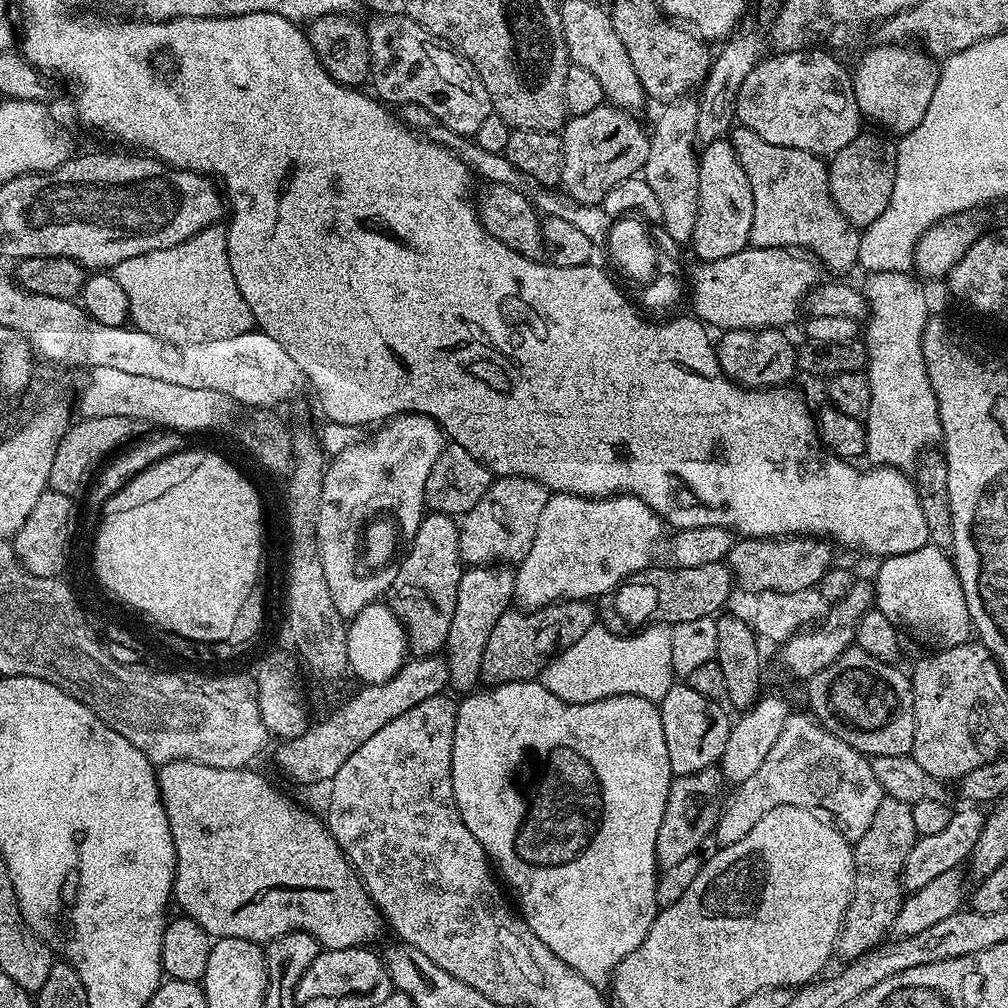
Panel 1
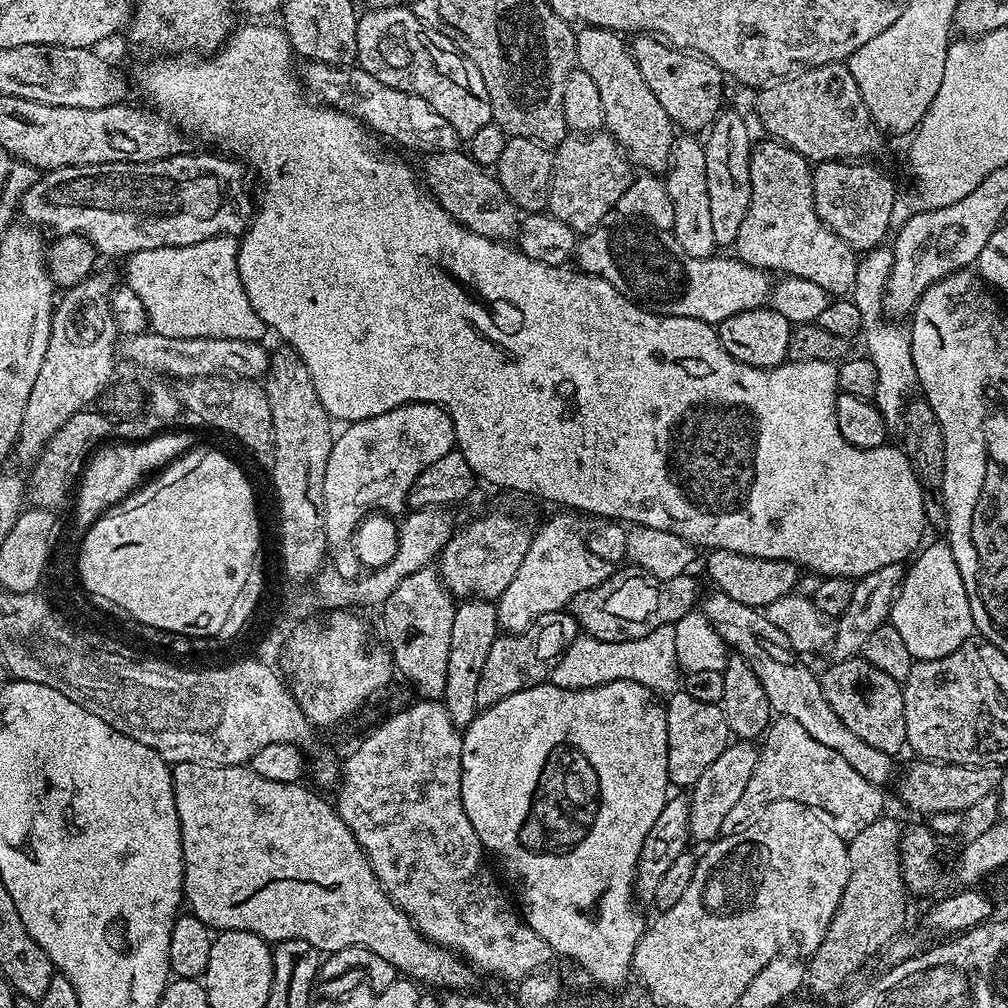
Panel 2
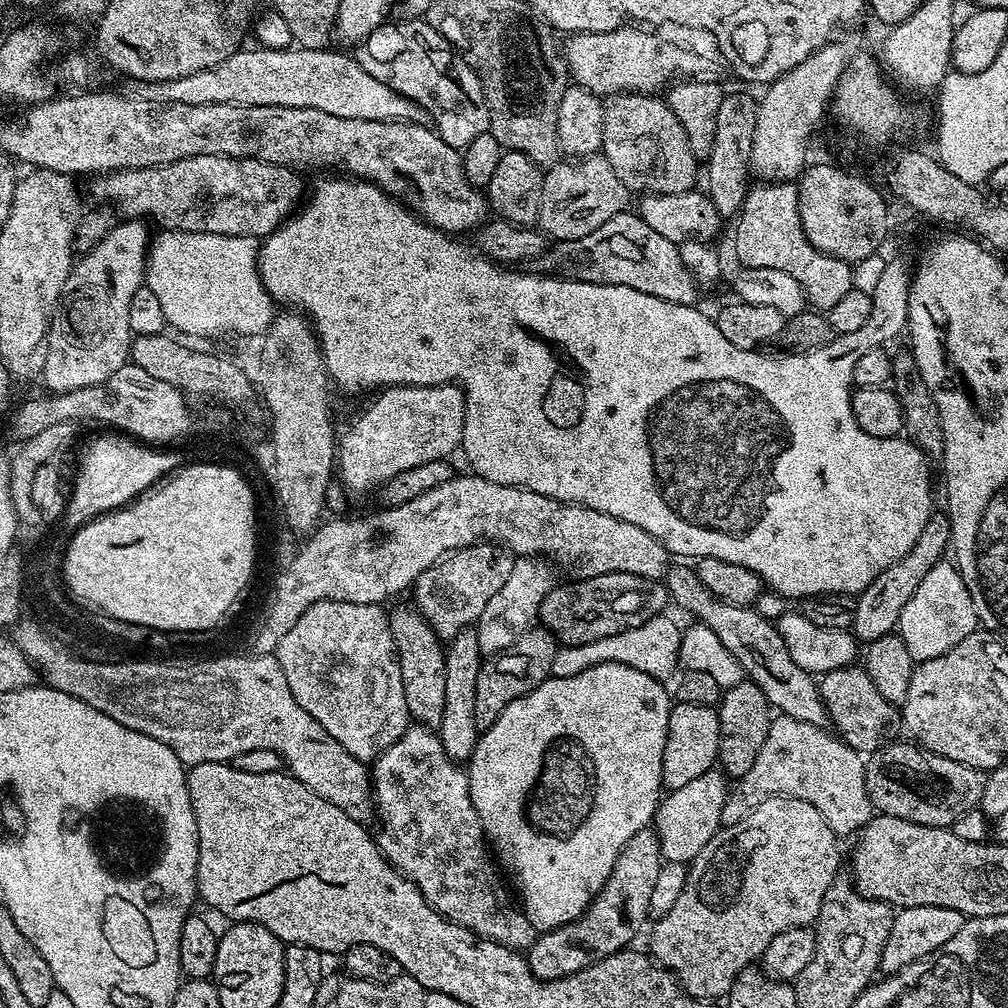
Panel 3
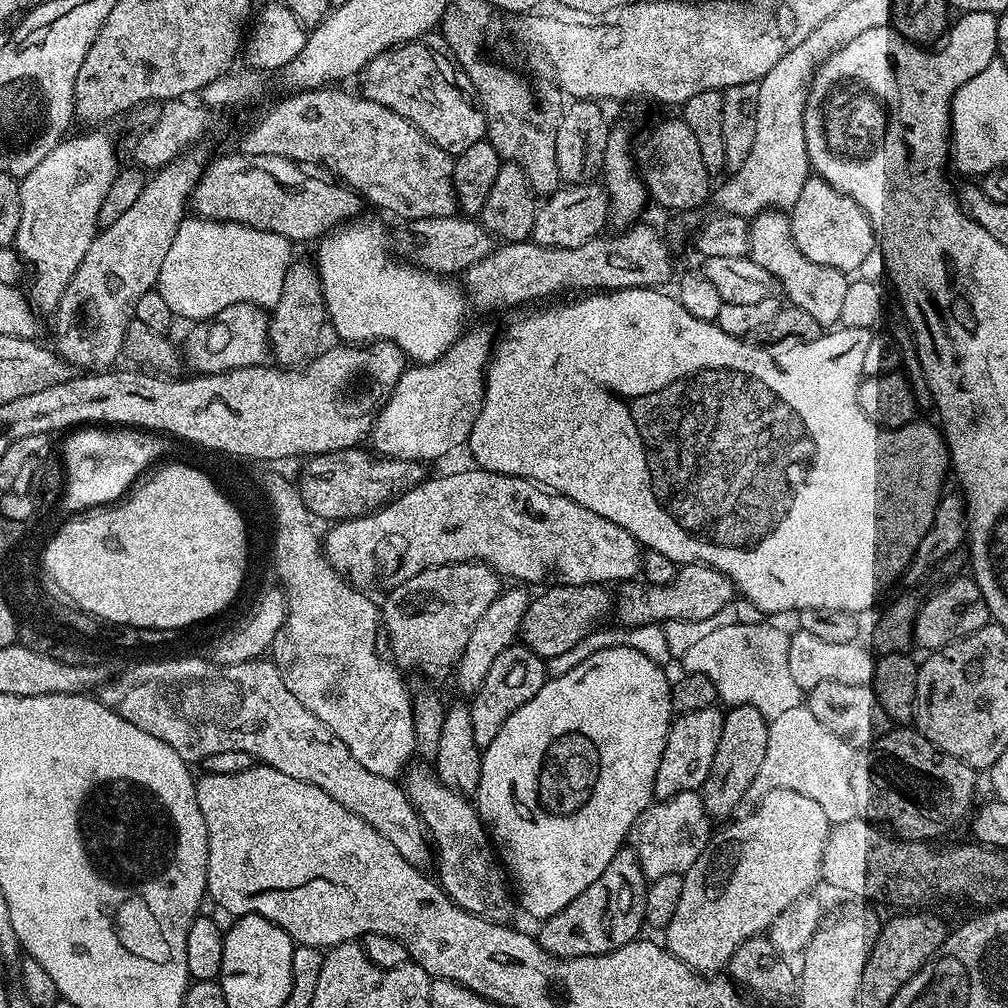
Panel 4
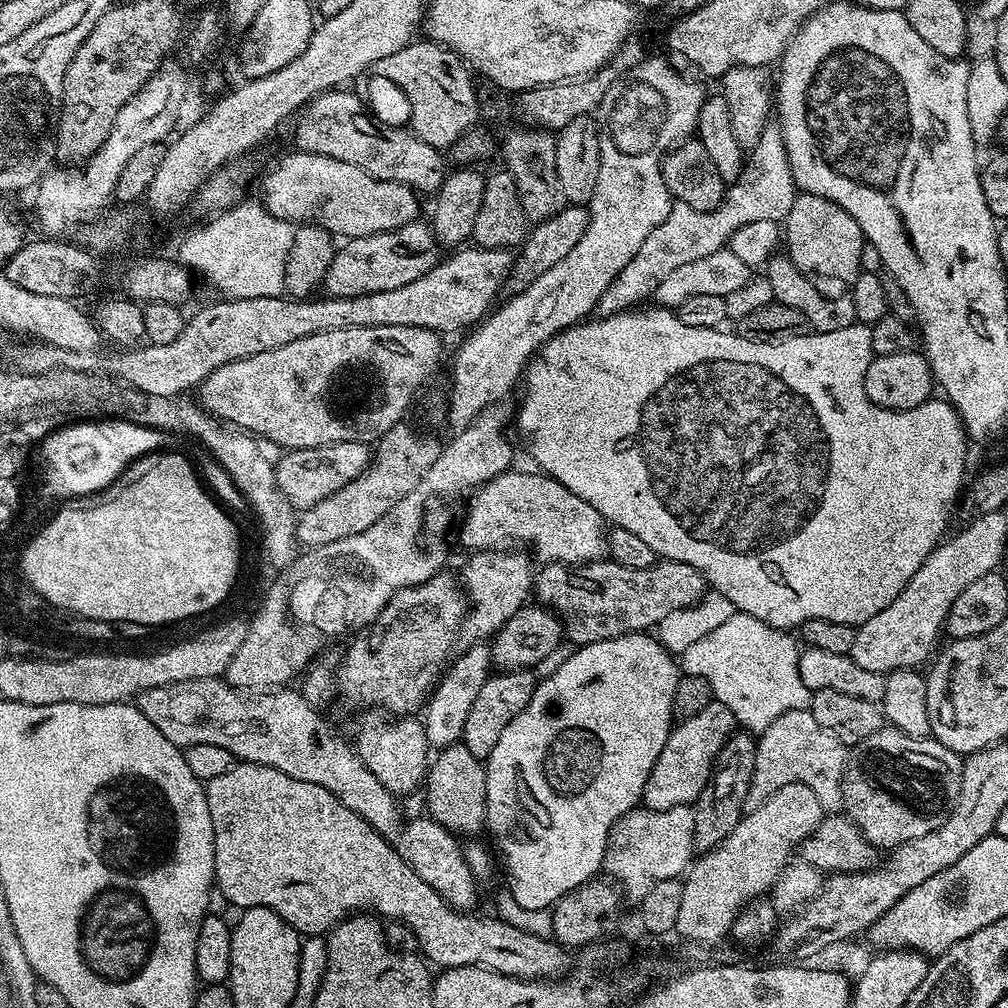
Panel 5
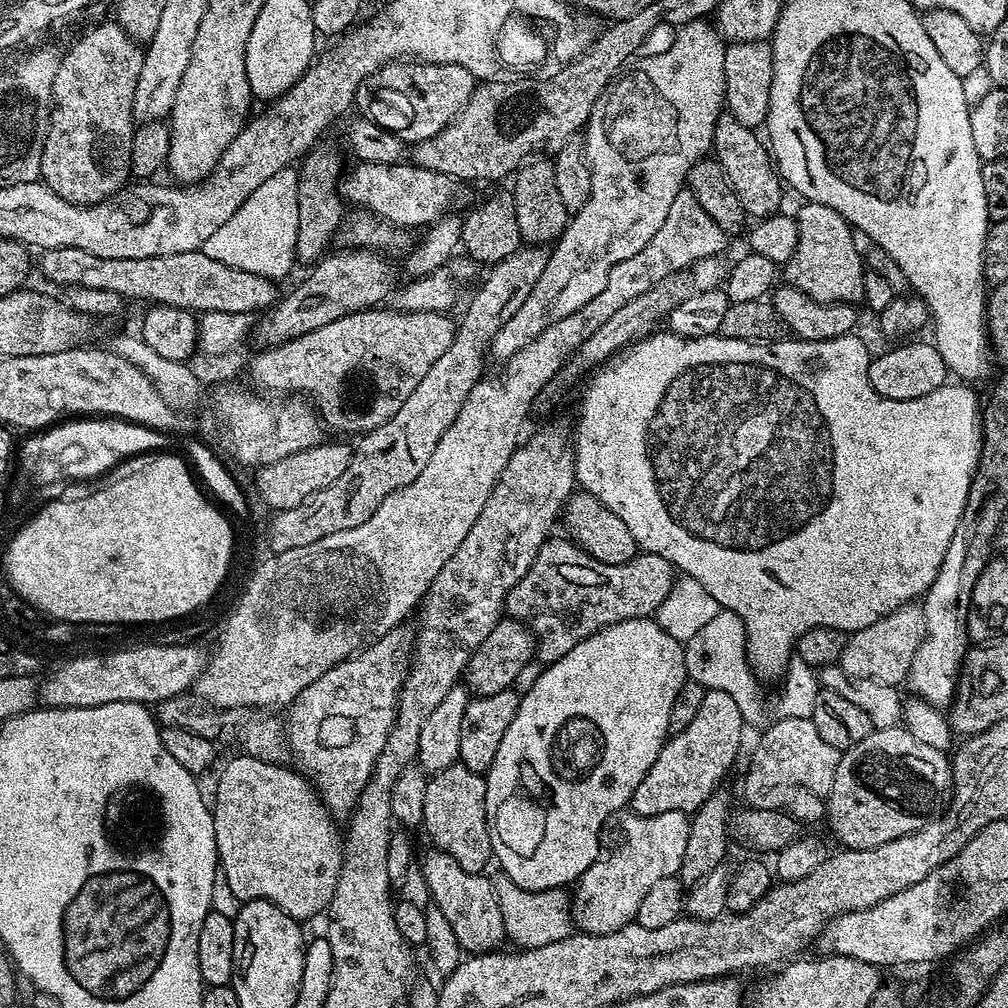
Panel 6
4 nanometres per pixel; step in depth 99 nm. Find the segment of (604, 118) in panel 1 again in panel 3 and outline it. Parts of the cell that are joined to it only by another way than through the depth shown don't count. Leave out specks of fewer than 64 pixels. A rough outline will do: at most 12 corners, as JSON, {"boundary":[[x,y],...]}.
{"boundary":[[603,154],[544,172],[538,227],[586,238],[629,207]]}

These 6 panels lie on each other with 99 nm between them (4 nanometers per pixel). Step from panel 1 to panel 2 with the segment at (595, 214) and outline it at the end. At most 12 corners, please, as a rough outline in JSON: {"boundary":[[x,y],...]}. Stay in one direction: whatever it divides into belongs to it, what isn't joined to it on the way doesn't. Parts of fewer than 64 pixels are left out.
{"boundary":[[303,66],[309,97],[423,154],[462,138],[426,98],[359,66]]}

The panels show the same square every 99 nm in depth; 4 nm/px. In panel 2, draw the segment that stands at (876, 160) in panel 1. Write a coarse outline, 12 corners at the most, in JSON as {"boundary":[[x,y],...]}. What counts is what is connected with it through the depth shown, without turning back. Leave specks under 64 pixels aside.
{"boundary":[[821,160],[818,218],[860,254],[894,228],[898,187],[876,162]]}

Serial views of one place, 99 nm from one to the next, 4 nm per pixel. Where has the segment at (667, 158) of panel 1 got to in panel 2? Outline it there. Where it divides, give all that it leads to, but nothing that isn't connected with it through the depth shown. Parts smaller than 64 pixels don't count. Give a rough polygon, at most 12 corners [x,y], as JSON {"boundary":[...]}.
{"boundary":[[675,141],[663,177],[671,235],[690,258],[715,255],[703,143]]}

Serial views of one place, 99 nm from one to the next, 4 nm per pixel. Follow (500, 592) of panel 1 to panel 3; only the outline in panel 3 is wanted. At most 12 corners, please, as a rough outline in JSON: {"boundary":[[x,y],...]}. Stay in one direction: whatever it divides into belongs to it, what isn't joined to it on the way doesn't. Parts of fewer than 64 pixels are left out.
{"boundary":[[478,634],[447,641],[446,707],[438,735],[457,762],[471,760],[481,729],[474,690]]}

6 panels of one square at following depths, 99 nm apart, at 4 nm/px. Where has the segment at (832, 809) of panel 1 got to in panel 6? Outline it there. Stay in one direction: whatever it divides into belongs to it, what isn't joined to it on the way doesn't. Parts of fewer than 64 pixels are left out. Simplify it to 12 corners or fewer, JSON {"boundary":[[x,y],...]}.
{"boundary":[[811,718],[763,729],[743,803],[783,809],[795,788],[828,797],[841,749]]}

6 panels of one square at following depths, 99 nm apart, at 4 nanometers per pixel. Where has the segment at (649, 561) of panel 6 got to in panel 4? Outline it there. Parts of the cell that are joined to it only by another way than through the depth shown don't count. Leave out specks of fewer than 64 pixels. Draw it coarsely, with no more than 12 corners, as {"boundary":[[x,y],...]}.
{"boundary":[[714,566],[677,567],[669,584],[619,585],[621,625],[713,618],[736,585]]}

